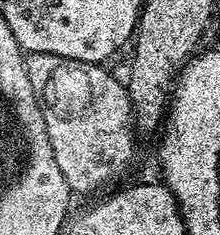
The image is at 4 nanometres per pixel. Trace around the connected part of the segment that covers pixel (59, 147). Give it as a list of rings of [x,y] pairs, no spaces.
[[[56,53],[27,54],[26,65],[32,89],[36,89],[38,101],[42,105],[44,125],[52,153],[56,157],[56,165],[60,165],[60,173],[64,173],[64,181],[68,181],[71,192],[94,191],[104,186],[109,179],[124,174],[134,159],[136,144],[133,111],[125,82],[121,78],[118,80],[112,72],[105,71],[107,68],[101,63],[56,57]]]

